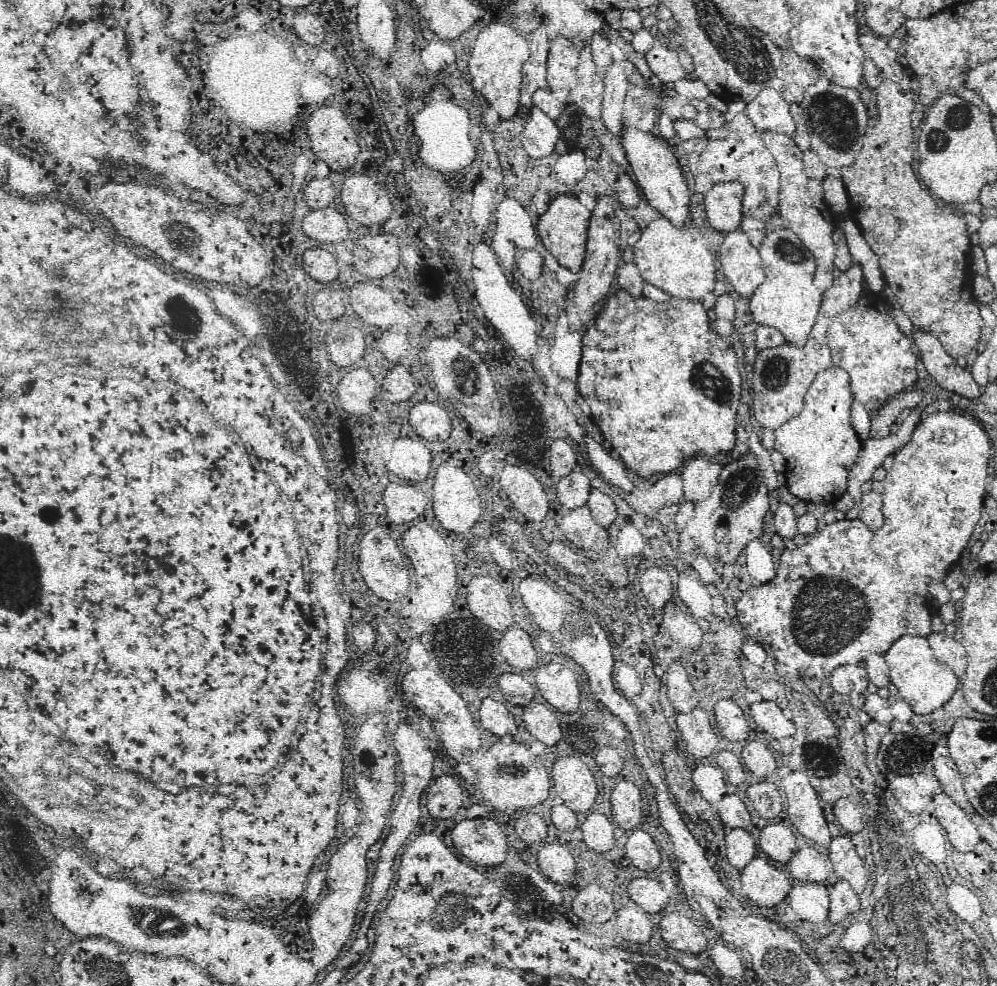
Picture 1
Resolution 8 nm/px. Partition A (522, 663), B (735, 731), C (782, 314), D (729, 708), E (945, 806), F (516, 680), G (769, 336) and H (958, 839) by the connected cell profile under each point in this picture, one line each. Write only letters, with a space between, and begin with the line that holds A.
A
B D
C
E H
F
G

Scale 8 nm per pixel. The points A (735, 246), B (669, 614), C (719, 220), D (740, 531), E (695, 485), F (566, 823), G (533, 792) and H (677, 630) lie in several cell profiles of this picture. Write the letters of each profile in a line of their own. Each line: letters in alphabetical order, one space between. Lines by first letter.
A
B H
C
D
E
F
G

